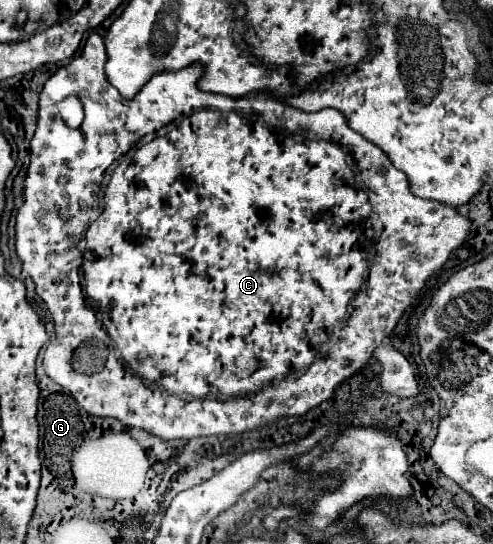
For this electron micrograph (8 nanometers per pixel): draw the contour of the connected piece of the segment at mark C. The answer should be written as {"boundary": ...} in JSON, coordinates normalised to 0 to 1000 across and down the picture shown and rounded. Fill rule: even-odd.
{"boundary":[[[183,61],[183,68],[178,68],[178,75],[174,75],[174,90],[170,90],[170,94],[166,94],[166,101],[162,101],[162,105],[154,105],[154,108],[146,108],[146,116],[138,116],[138,119],[130,119],[130,123],[122,123],[122,127],[118,127],[118,131],[114,131],[114,134],[110,134],[110,138],[105,138],[105,142],[101,142],[101,145],[97,145],[97,149],[93,149],[93,153],[89,153],[89,164],[85,164],[85,167],[81,167],[81,189],[77,189],[77,230],[73,230],[73,244],[69,244],[69,252],[65,252],[65,259],[61,259],[61,307],[57,307],[57,318],[53,318],[53,329],[49,329],[49,373],[45,373],[45,381],[41,381],[41,384],[37,384],[37,395],[32,395],[32,469],[37,469],[37,476],[41,476],[41,480],[45,480],[45,498],[49,498],[49,502],[57,502],[57,506],[61,506],[61,509],[65,509],[65,513],[69,513],[69,520],[73,520],[73,542],[81,542],[81,546],[85,546],[85,553],[89,553],[89,557],[93,557],[93,564],[97,564],[97,572],[101,572],[101,579],[105,579],[105,586],[110,586],[110,601],[114,601],[114,619],[110,619],[110,623],[105,623],[105,627],[101,627],[101,634],[97,634],[97,638],[93,638],[93,645],[89,645],[89,682],[93,682],[93,689],[97,689],[97,693],[101,693],[101,697],[105,697],[105,700],[114,700],[114,704],[118,704],[118,708],[126,708],[126,711],[130,711],[130,715],[138,715],[138,719],[142,719],[142,722],[146,722],[146,730],[150,730],[150,733],[154,733],[154,737],[158,737],[158,744],[162,744],[162,748],[170,748],[170,752],[174,752],[174,756],[178,756],[178,759],[183,759],[183,763],[195,763],[195,767],[227,767],[227,770],[239,770],[239,774],[243,774],[243,778],[247,778],[247,781],[256,781],[256,785],[276,785],[276,789],[292,789],[292,792],[296,792],[296,796],[304,796],[304,800],[312,800],[312,803],[320,803],[320,807],[333,807],[333,811],[353,811],[353,807],[394,807],[394,803],[422,803],[422,800],[487,800],[487,796],[495,796],[495,792],[519,792],[519,789],[531,789],[531,785],[544,785],[544,781],[552,781],[552,778],[560,778],[560,774],[564,774],[564,770],[572,770],[572,767],[613,767],[613,763],[621,763],[621,759],[625,759],[625,756],[629,756],[629,752],[633,752],[633,748],[645,748],[645,744],[649,744],[649,741],[653,741],[653,737],[665,737],[665,733],[673,733],[673,726],[677,726],[677,719],[682,719],[682,711],[686,711],[686,708],[690,708],[690,704],[698,704],[698,700],[702,700],[702,697],[710,697],[710,693],[714,693],[714,689],[718,689],[718,686],[726,686],[726,682],[730,682],[730,678],[734,678],[734,675],[738,675],[738,671],[742,671],[742,667],[746,667],[746,664],[751,664],[751,660],[755,660],[755,645],[759,645],[759,642],[763,642],[763,638],[767,638],[767,634],[771,634],[771,631],[775,631],[775,627],[779,627],[779,623],[787,623],[787,619],[791,619],[791,612],[795,612],[795,608],[799,608],[799,601],[803,601],[803,597],[807,597],[807,590],[811,590],[811,583],[815,583],[815,579],[819,579],[819,572],[824,572],[824,568],[828,568],[828,564],[832,564],[832,561],[836,561],[836,557],[840,557],[840,553],[844,553],[844,546],[848,546],[848,542],[852,542],[852,539],[856,539],[856,531],[860,531],[860,524],[864,524],[864,517],[868,517],[868,513],[872,513],[872,509],[876,509],[876,506],[884,506],[884,502],[888,502],[888,498],[892,498],[892,494],[897,494],[897,491],[901,491],[901,483],[905,483],[905,480],[909,480],[909,472],[913,472],[913,465],[917,465],[917,461],[921,461],[921,458],[929,458],[929,454],[937,454],[937,450],[941,450],[941,447],[945,447],[945,439],[949,439],[949,432],[953,432],[953,406],[949,406],[949,403],[945,403],[945,399],[937,399],[937,395],[933,395],[933,392],[929,392],[929,388],[925,388],[925,384],[921,384],[921,381],[917,381],[917,377],[905,377],[905,373],[892,373],[892,369],[872,369],[872,366],[852,366],[852,362],[844,362],[844,358],[840,358],[840,355],[836,355],[836,351],[832,351],[832,340],[828,340],[828,333],[824,333],[824,322],[819,322],[819,318],[815,318],[815,314],[807,314],[807,311],[803,311],[803,307],[799,307],[799,303],[795,303],[795,296],[791,296],[791,292],[787,292],[787,289],[783,289],[783,281],[779,281],[779,278],[775,278],[775,274],[771,274],[771,270],[763,270],[763,267],[759,267],[759,263],[751,263],[751,259],[746,259],[746,256],[742,256],[742,252],[734,252],[734,248],[730,248],[730,244],[722,244],[722,241],[718,241],[718,237],[714,237],[714,233],[710,233],[710,230],[706,230],[706,219],[702,219],[702,215],[698,215],[698,208],[690,208],[690,204],[686,204],[686,200],[649,200],[649,204],[637,204],[637,208],[621,208],[621,204],[613,204],[613,200],[596,200],[596,197],[588,197],[588,193],[580,193],[580,189],[576,189],[576,186],[564,186],[564,178],[552,178],[552,175],[548,175],[548,171],[540,171],[540,167],[515,167],[515,171],[503,171],[503,175],[495,175],[495,178],[458,178],[458,175],[434,175],[434,171],[418,171],[418,167],[410,167],[410,164],[406,164],[406,160],[402,160],[402,149],[406,149],[406,145],[410,145],[410,138],[414,138],[414,119],[402,119],[402,116],[394,116],[394,119],[381,119],[381,123],[373,123],[373,127],[365,127],[365,131],[325,131],[325,134],[312,134],[312,138],[308,138],[308,142],[304,142],[304,145],[300,145],[300,153],[296,153],[296,156],[292,156],[292,160],[288,160],[288,164],[284,164],[284,167],[280,167],[280,175],[276,175],[276,178],[272,178],[272,182],[252,182],[252,178],[247,178],[247,175],[243,175],[243,171],[239,171],[239,167],[235,167],[235,164],[231,164],[231,160],[227,160],[227,156],[223,156],[223,153],[219,153],[219,145],[215,145],[215,134],[211,134],[211,119],[215,119],[215,112],[219,112],[219,105],[215,105],[215,90],[211,90],[211,72],[207,72],[207,68],[203,68],[203,64],[199,64],[199,61]],[[142,175],[154,175],[154,178],[158,178],[158,182],[162,182],[162,189],[166,189],[166,197],[170,197],[170,226],[166,226],[166,230],[162,230],[162,237],[142,237],[142,233],[134,233],[134,230],[130,230],[130,222],[126,222],[126,215],[122,215],[122,208],[118,208],[118,200],[114,200],[114,189],[122,189],[122,186],[130,186],[130,182],[134,182],[134,178],[142,178]],[[357,219],[369,219],[369,222],[365,222],[365,226],[361,226],[361,230],[353,230],[353,233],[349,233],[349,237],[345,237],[345,241],[341,241],[341,244],[337,244],[337,248],[333,248],[333,252],[316,252],[316,256],[308,256],[308,259],[304,259],[304,263],[296,263],[296,267],[288,267],[288,270],[276,270],[276,274],[268,274],[268,278],[264,278],[264,281],[260,281],[260,285],[256,285],[256,289],[252,289],[252,292],[247,292],[247,296],[243,296],[243,303],[239,303],[239,307],[235,307],[235,311],[231,311],[231,318],[227,318],[227,322],[223,322],[223,333],[219,333],[219,336],[215,336],[215,344],[211,344],[211,362],[207,362],[207,369],[211,369],[211,384],[207,384],[207,392],[203,392],[203,399],[199,399],[199,366],[195,366],[195,362],[199,362],[199,351],[203,351],[203,347],[199,347],[199,340],[207,340],[207,333],[211,333],[211,322],[215,322],[215,318],[219,318],[219,311],[223,311],[223,303],[227,303],[227,300],[231,300],[231,296],[235,296],[235,292],[239,292],[239,289],[247,289],[247,285],[252,285],[252,281],[256,281],[256,278],[260,278],[260,274],[264,274],[264,270],[268,270],[268,267],[272,267],[272,263],[276,263],[276,259],[280,259],[280,256],[284,256],[284,252],[292,252],[292,248],[300,248],[300,244],[312,244],[312,241],[316,241],[316,237],[325,237],[325,233],[333,233],[333,230],[341,230],[341,226],[349,226],[349,222],[357,222]],[[548,226],[552,226],[552,230],[556,230],[556,233],[564,233],[564,230],[568,230],[568,226],[572,226],[572,233],[580,233],[580,237],[584,237],[584,241],[621,241],[621,248],[625,248],[625,252],[633,252],[633,256],[625,256],[625,252],[621,252],[621,248],[613,248],[613,244],[592,244],[592,248],[588,248],[588,244],[572,244],[572,241],[564,241],[564,237],[556,237],[556,233],[548,233]],[[174,414],[183,414],[183,417],[178,417],[178,425],[174,425],[174,461],[170,461],[170,458],[168,458],[168,441],[170,441],[170,426],[172,426],[172,421],[174,421]],[[748,432],[759,432],[759,438],[761,438],[761,441],[763,441],[763,443],[765,443],[765,445],[763,445],[763,447],[765,447],[765,449],[763,449],[763,450],[759,450],[759,447],[755,447],[755,443],[751,443],[751,436],[748,436]],[[686,594],[698,594],[698,601],[694,601],[694,616],[690,616],[690,623],[686,623],[686,627],[682,627],[682,631],[677,631],[677,634],[673,634],[673,642],[669,642],[669,653],[665,653],[665,656],[661,656],[661,660],[645,660],[645,664],[637,664],[637,660],[641,660],[641,656],[645,656],[645,638],[649,638],[649,634],[661,634],[661,631],[665,631],[665,623],[669,623],[669,619],[665,619],[665,612],[669,612],[669,608],[673,608],[673,601],[677,601],[677,597],[686,597]],[[239,653],[243,653],[243,656],[247,656],[247,660],[252,660],[252,667],[256,667],[256,671],[247,671],[247,667],[243,667],[243,664],[239,664]],[[353,726],[361,726],[361,730],[389,730],[389,733],[426,733],[426,730],[430,730],[430,733],[442,733],[442,730],[471,730],[471,733],[475,733],[475,730],[479,730],[479,733],[475,733],[475,737],[369,737],[369,733],[361,733],[361,730],[353,730]]]}

